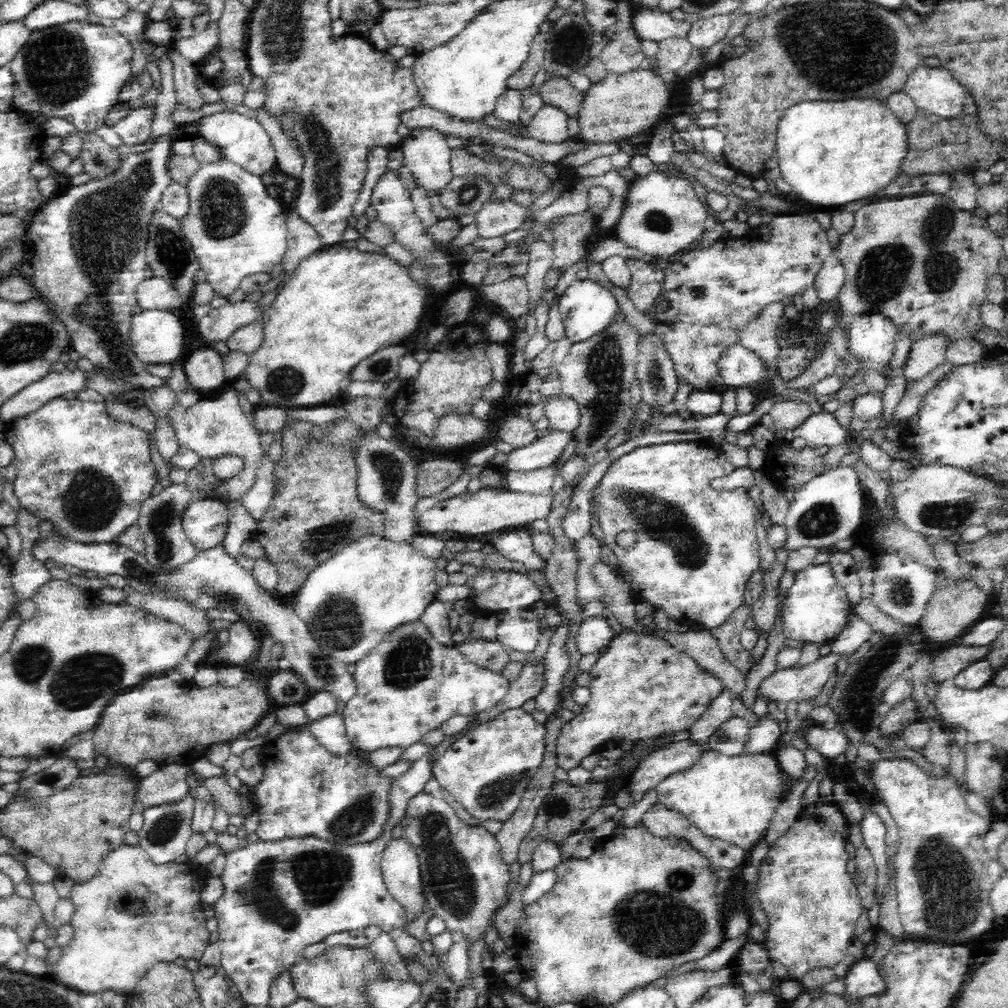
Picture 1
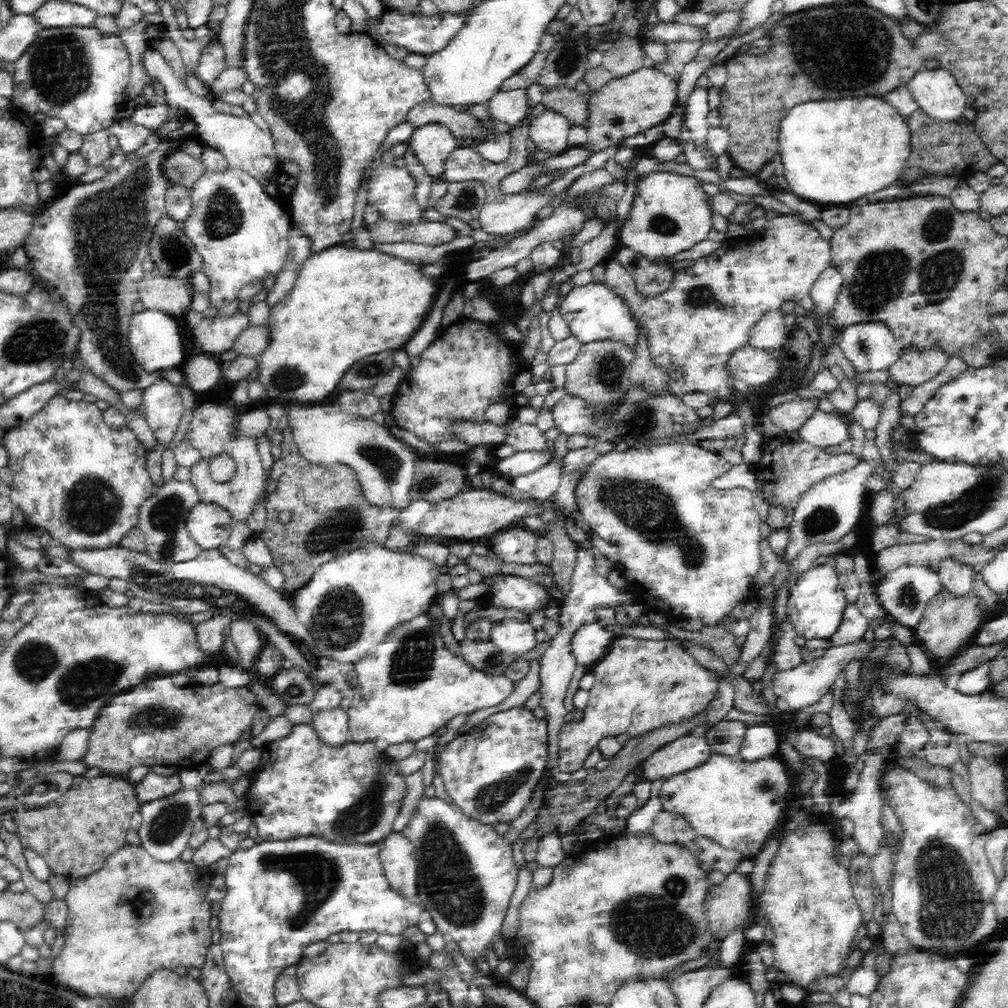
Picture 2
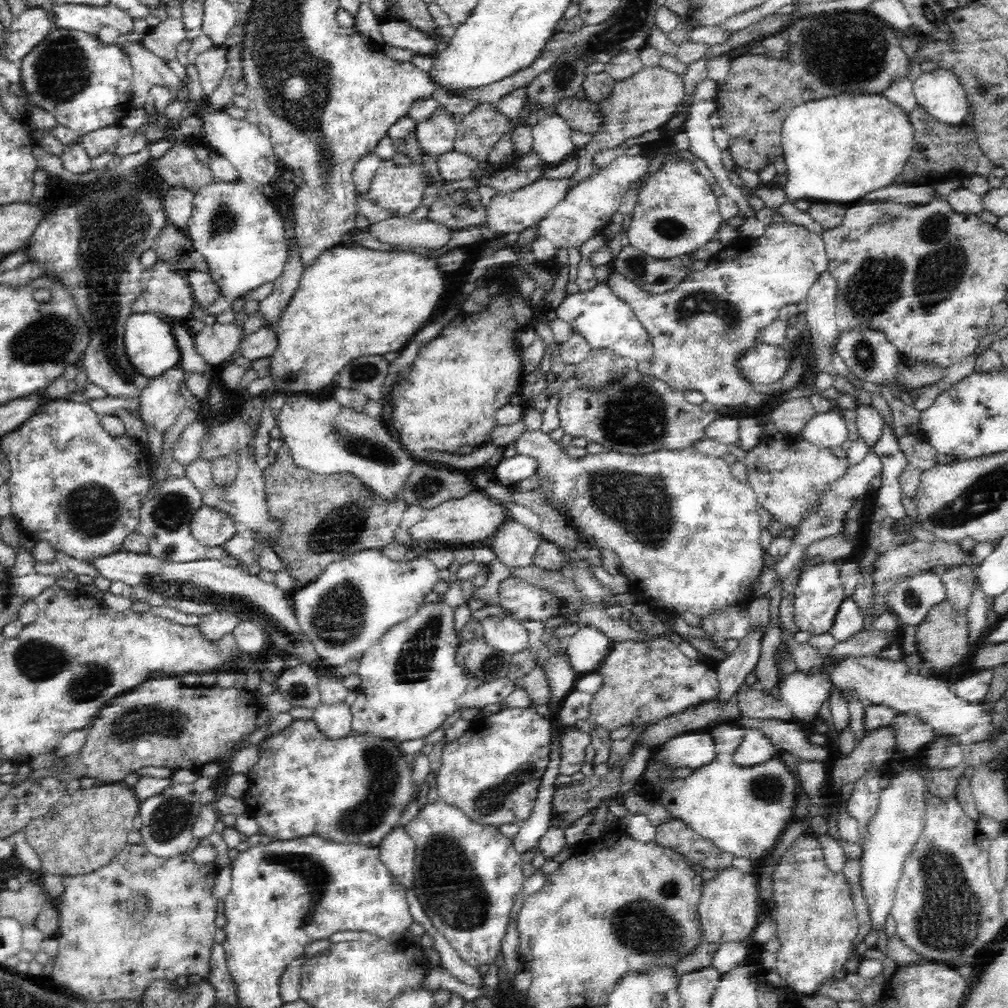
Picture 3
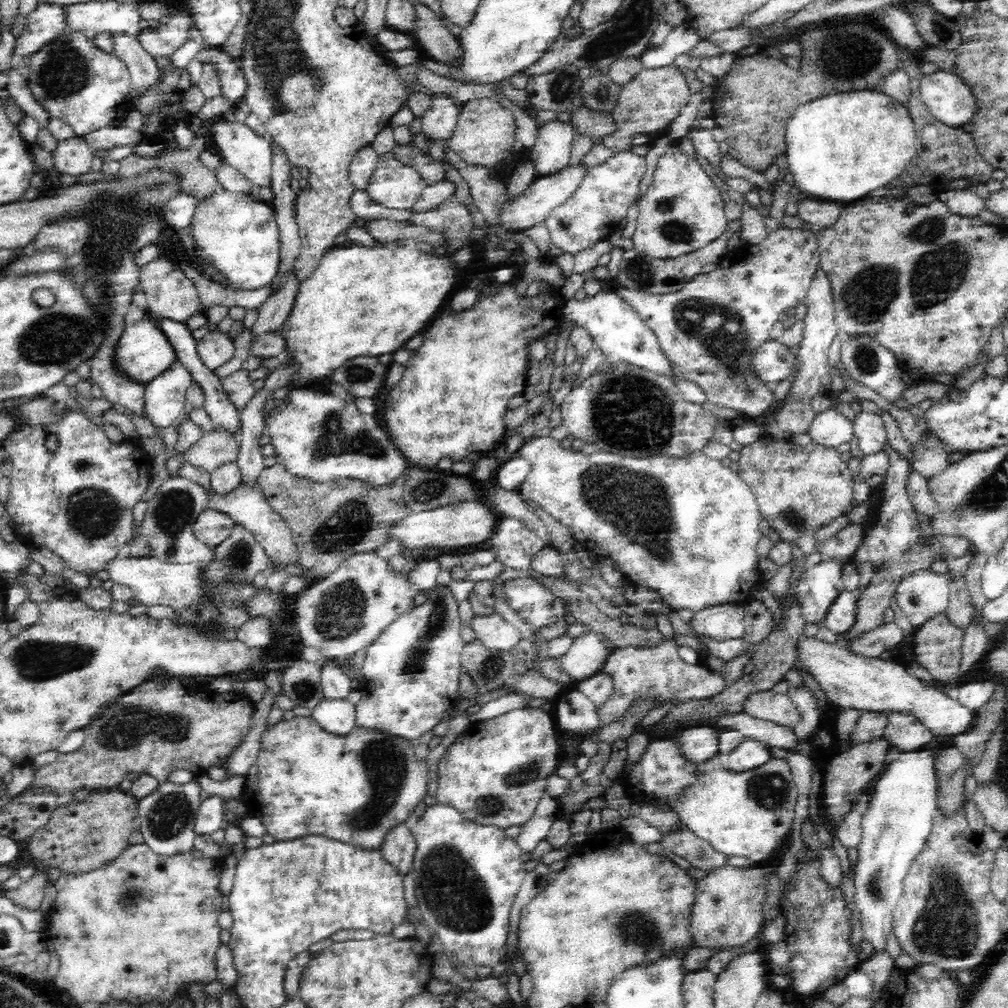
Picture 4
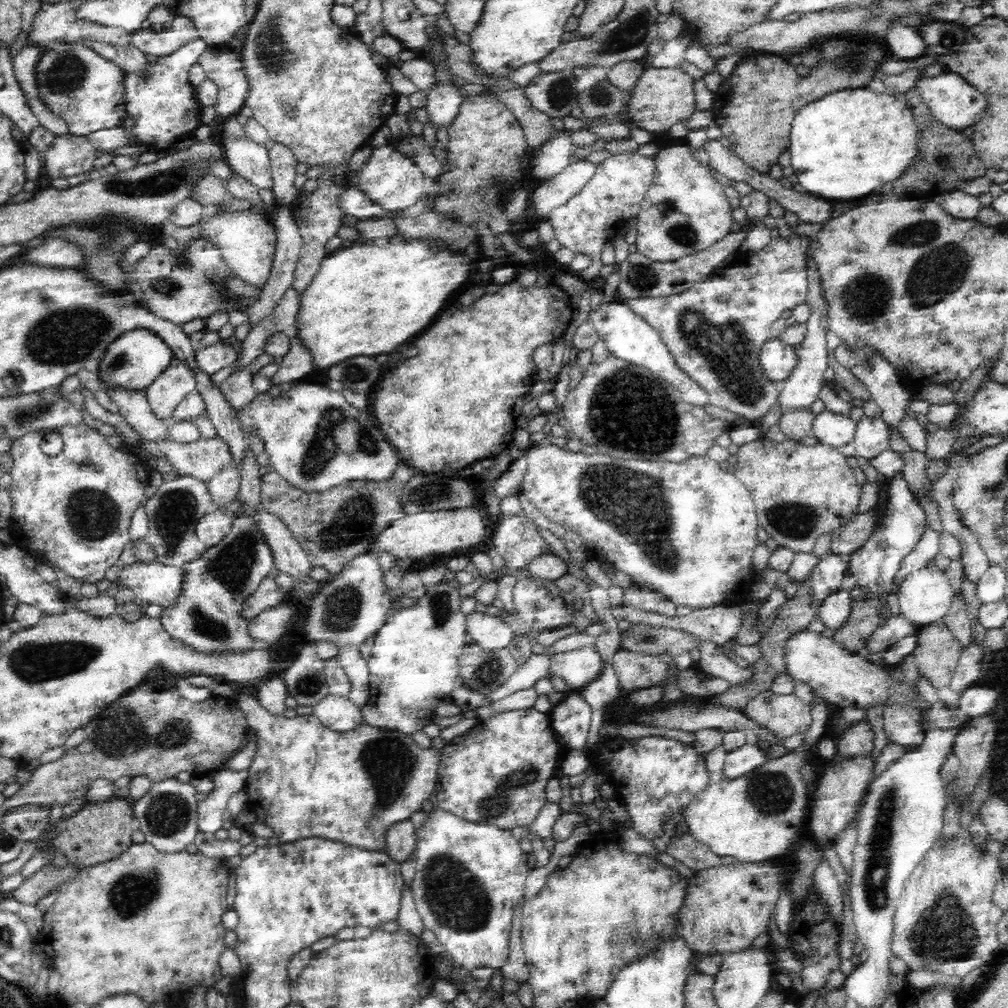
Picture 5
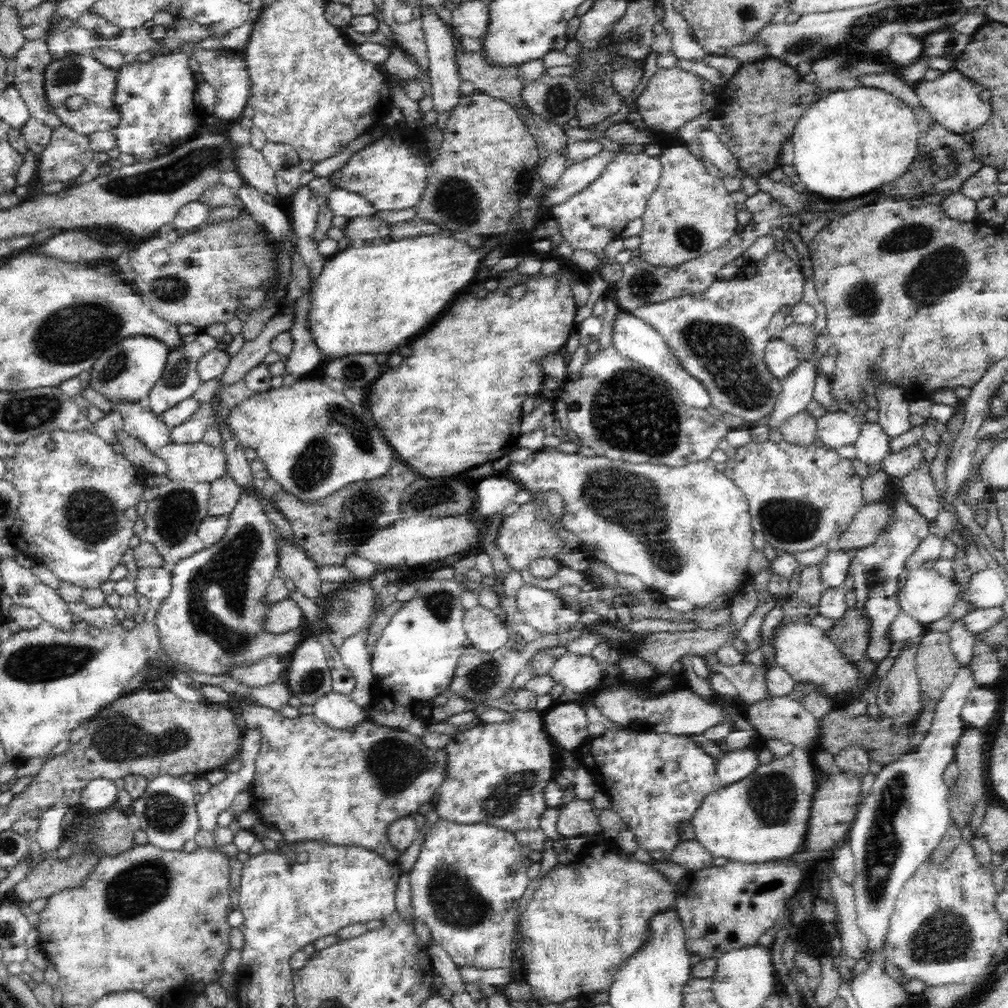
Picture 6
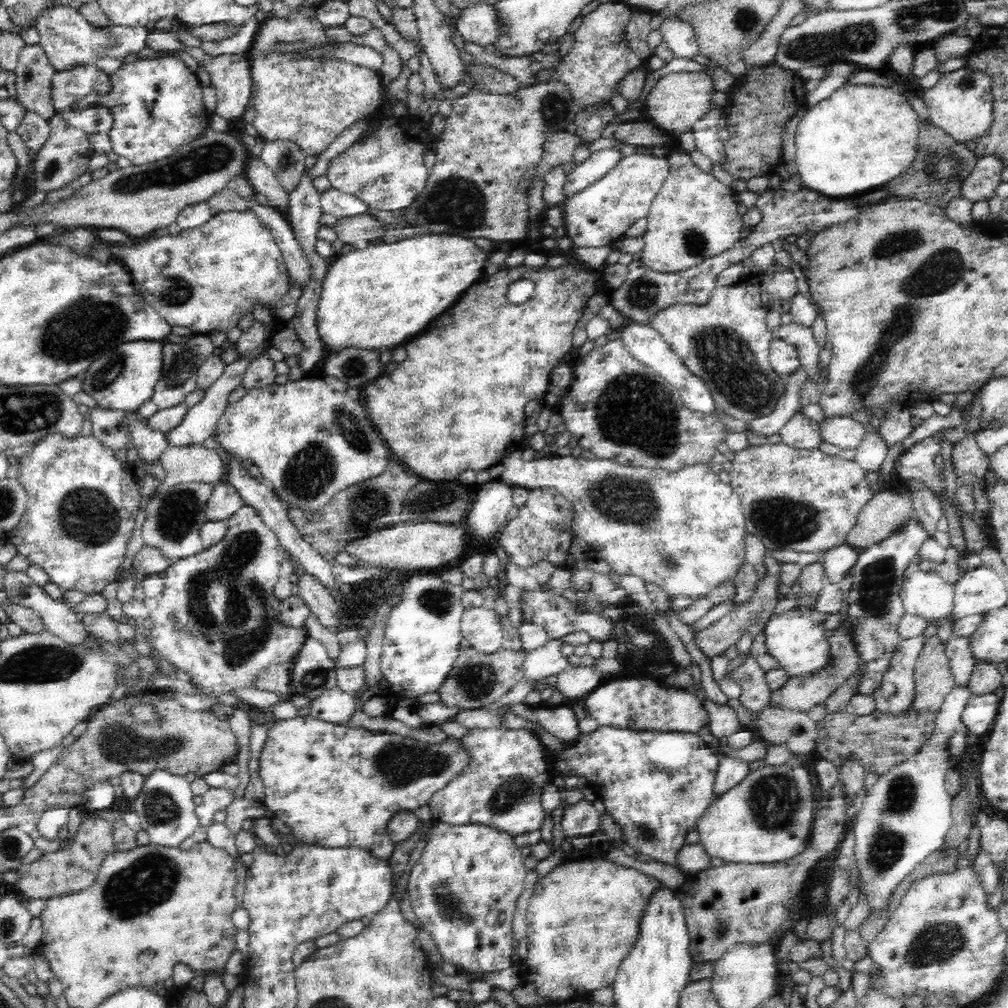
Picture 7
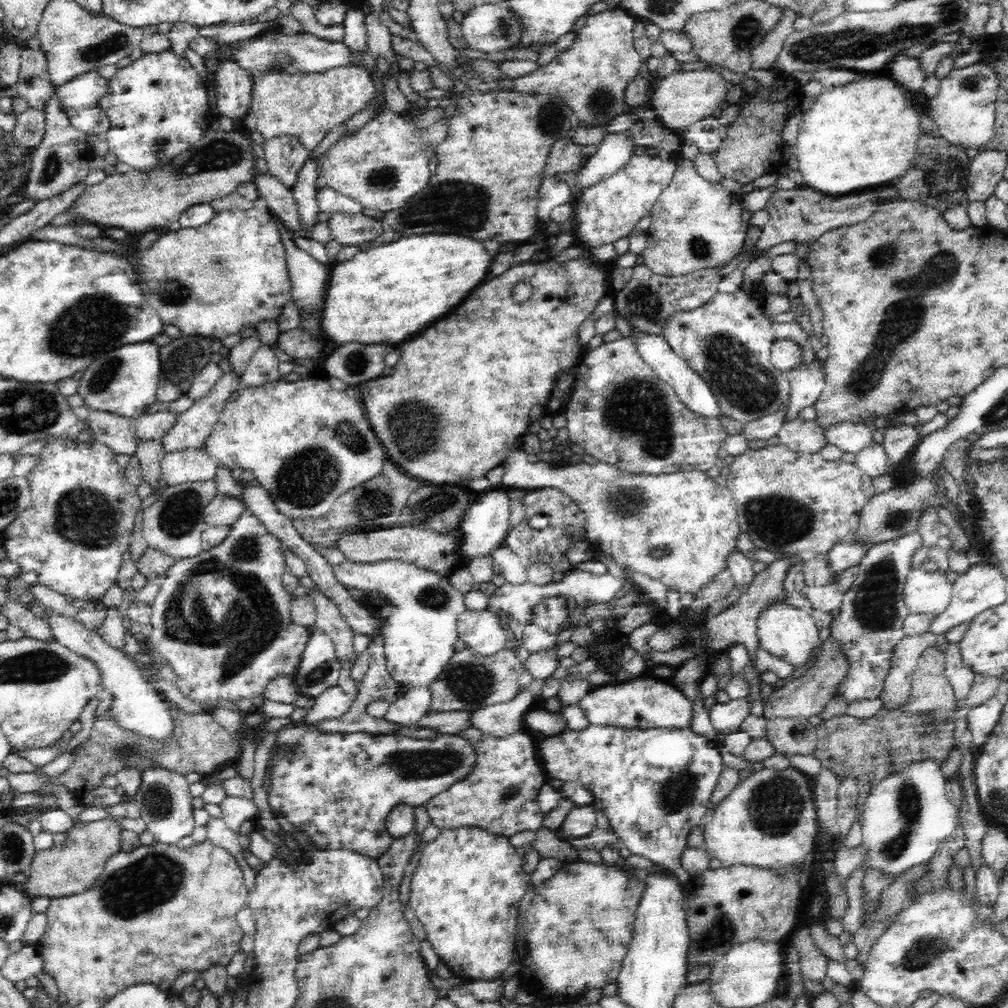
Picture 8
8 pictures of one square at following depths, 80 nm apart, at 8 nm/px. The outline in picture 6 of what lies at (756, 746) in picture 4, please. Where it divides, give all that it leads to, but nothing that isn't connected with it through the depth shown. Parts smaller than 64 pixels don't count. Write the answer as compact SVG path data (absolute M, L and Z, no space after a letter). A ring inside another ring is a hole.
M749 747L729 751L717 759L718 787L730 786L754 772L759 765L758 748Z

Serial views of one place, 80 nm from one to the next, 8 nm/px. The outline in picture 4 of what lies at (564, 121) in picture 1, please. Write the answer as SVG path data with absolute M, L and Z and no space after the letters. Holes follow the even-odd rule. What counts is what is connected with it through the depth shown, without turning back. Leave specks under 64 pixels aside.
M556 120L537 126L537 140L528 152L536 177L546 177L566 169L570 162L574 127Z

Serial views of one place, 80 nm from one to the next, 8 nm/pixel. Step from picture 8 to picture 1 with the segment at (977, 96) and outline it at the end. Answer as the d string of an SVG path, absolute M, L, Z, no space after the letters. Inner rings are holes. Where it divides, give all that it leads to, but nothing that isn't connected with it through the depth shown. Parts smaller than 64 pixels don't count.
M943 67L914 68L902 91L914 100L918 109L930 115L952 119L963 114L966 92Z

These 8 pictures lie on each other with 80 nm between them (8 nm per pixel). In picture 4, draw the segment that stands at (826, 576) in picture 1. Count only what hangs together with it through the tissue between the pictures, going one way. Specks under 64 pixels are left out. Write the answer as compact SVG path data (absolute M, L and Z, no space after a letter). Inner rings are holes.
M830 559L820 561L800 576L796 602L806 624L821 624L835 598L844 592L842 568L847 561Z

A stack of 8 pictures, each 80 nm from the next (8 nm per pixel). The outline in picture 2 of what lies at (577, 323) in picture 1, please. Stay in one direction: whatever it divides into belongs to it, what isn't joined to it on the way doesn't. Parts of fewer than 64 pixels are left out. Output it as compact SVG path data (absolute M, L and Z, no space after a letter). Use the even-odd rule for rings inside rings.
M590 282L586 286L574 286L559 304L560 313L570 327L573 337L583 344L594 340L619 340L627 346L638 344L638 324L629 306L603 282Z

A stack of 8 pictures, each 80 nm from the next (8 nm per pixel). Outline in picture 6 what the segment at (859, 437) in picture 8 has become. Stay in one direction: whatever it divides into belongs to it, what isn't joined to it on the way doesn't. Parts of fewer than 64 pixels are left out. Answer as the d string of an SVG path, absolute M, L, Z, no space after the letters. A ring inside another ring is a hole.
M827 411L817 420L816 434L826 447L838 449L855 444L860 436L861 424L845 411Z

